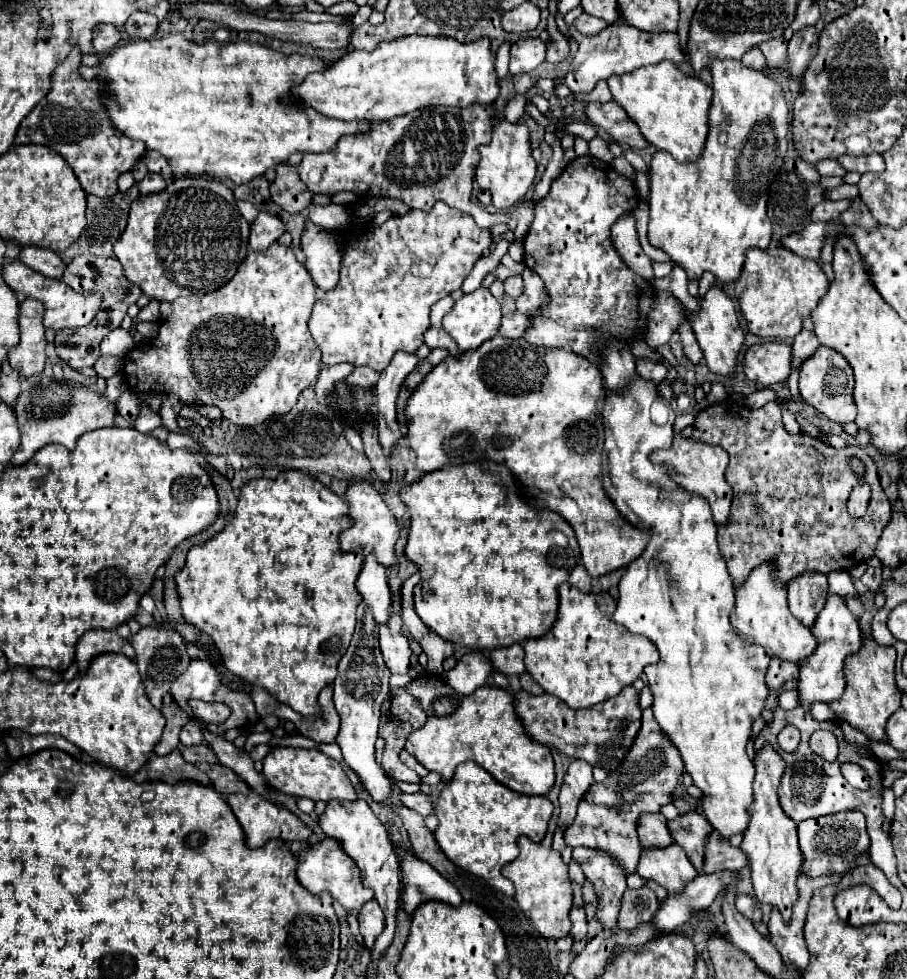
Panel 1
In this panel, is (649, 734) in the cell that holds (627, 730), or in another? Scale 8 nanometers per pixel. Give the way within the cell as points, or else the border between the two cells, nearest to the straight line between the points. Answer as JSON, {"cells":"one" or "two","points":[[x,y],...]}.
{"cells":"two","points":[[617,767],[625,761],[641,729],[642,709]]}

